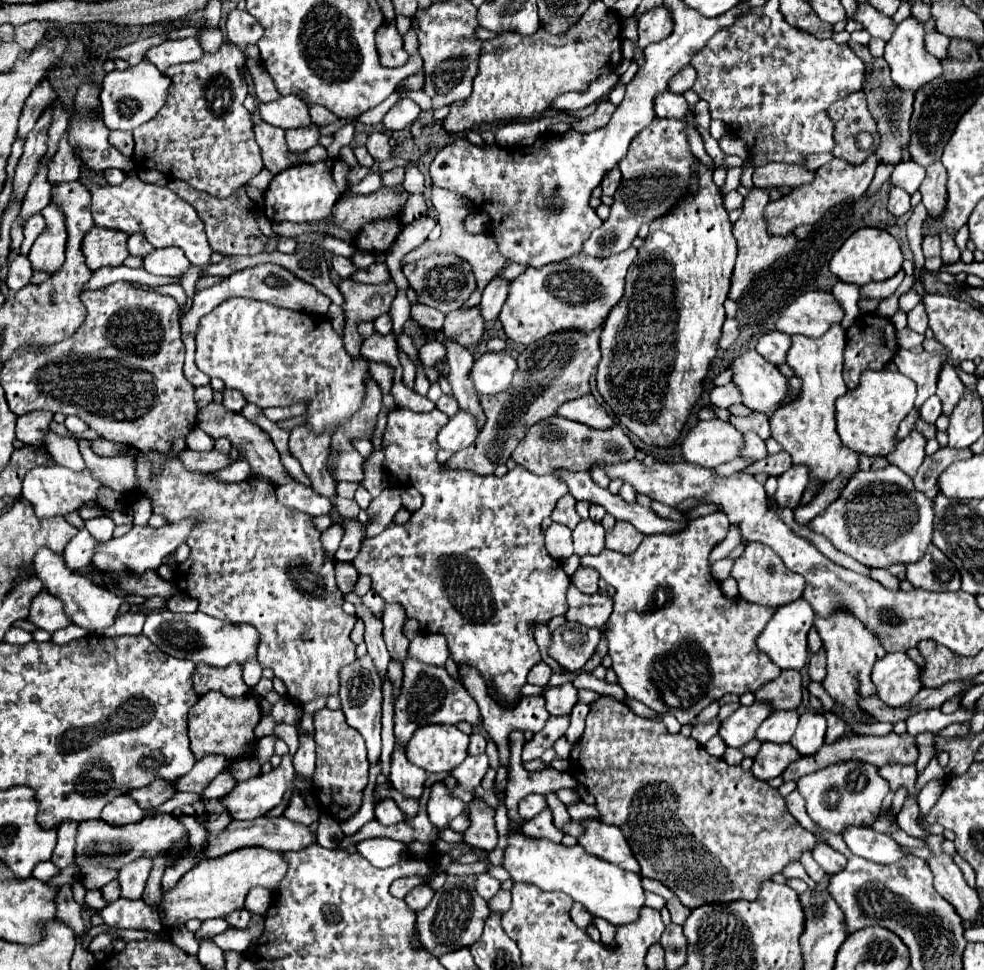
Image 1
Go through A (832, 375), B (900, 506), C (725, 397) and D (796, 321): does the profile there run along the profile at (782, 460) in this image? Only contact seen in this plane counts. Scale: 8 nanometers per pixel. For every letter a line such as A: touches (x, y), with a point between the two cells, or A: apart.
A: touches (789, 454)
B: apart
C: apart
D: apart

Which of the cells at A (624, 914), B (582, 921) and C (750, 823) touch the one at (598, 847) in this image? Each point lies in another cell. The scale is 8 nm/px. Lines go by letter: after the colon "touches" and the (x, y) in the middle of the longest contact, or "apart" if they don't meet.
A: touches (608, 861)
B: apart
C: touches (624, 837)

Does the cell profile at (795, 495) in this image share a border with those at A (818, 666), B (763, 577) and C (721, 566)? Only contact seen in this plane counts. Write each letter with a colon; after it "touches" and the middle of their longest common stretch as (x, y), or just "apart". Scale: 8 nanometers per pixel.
A: apart
B: apart
C: apart

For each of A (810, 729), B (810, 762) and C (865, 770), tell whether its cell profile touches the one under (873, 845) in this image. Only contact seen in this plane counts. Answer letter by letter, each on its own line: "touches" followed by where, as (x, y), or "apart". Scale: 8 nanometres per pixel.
A: apart
B: apart
C: touches (854, 824)

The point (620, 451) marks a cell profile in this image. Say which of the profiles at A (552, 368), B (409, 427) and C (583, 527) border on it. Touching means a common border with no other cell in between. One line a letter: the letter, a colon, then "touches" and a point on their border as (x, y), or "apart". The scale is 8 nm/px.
A: touches (527, 431)
B: touches (532, 472)
C: apart

